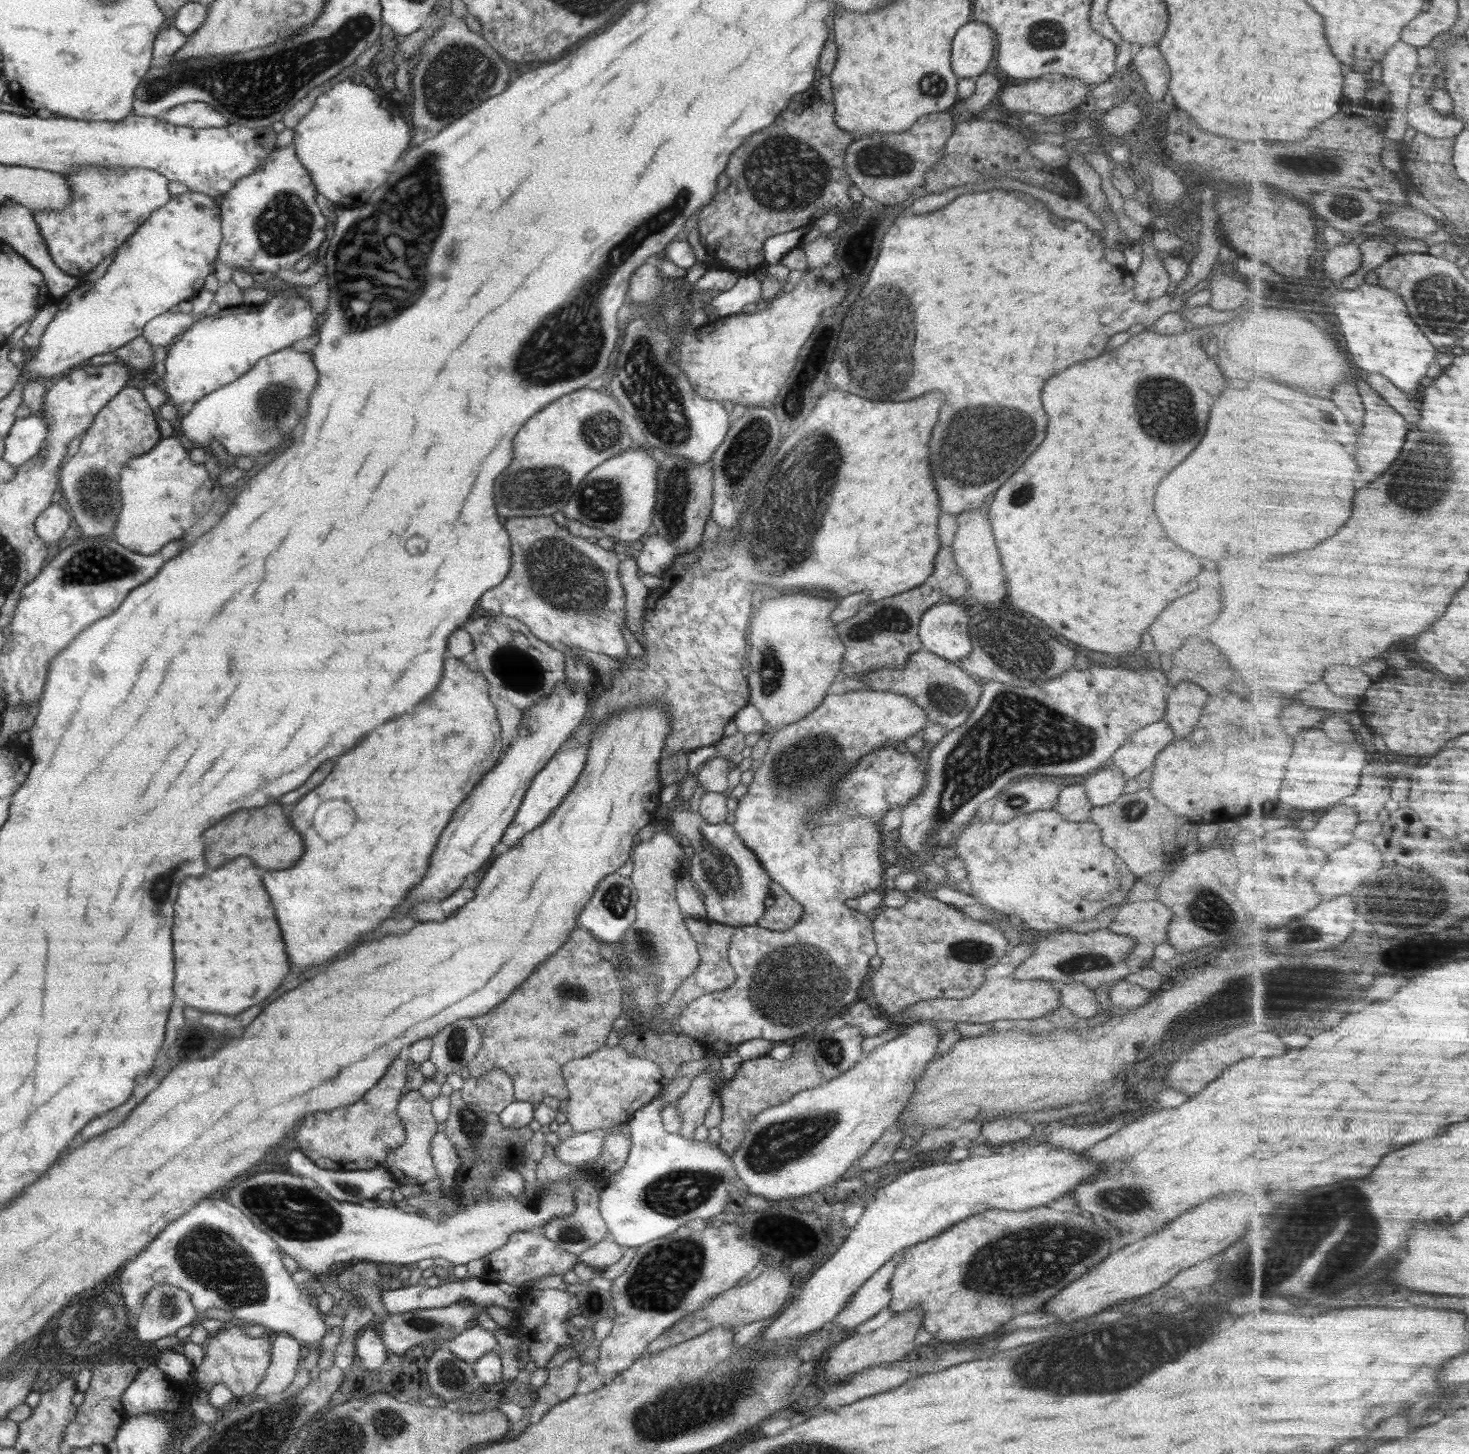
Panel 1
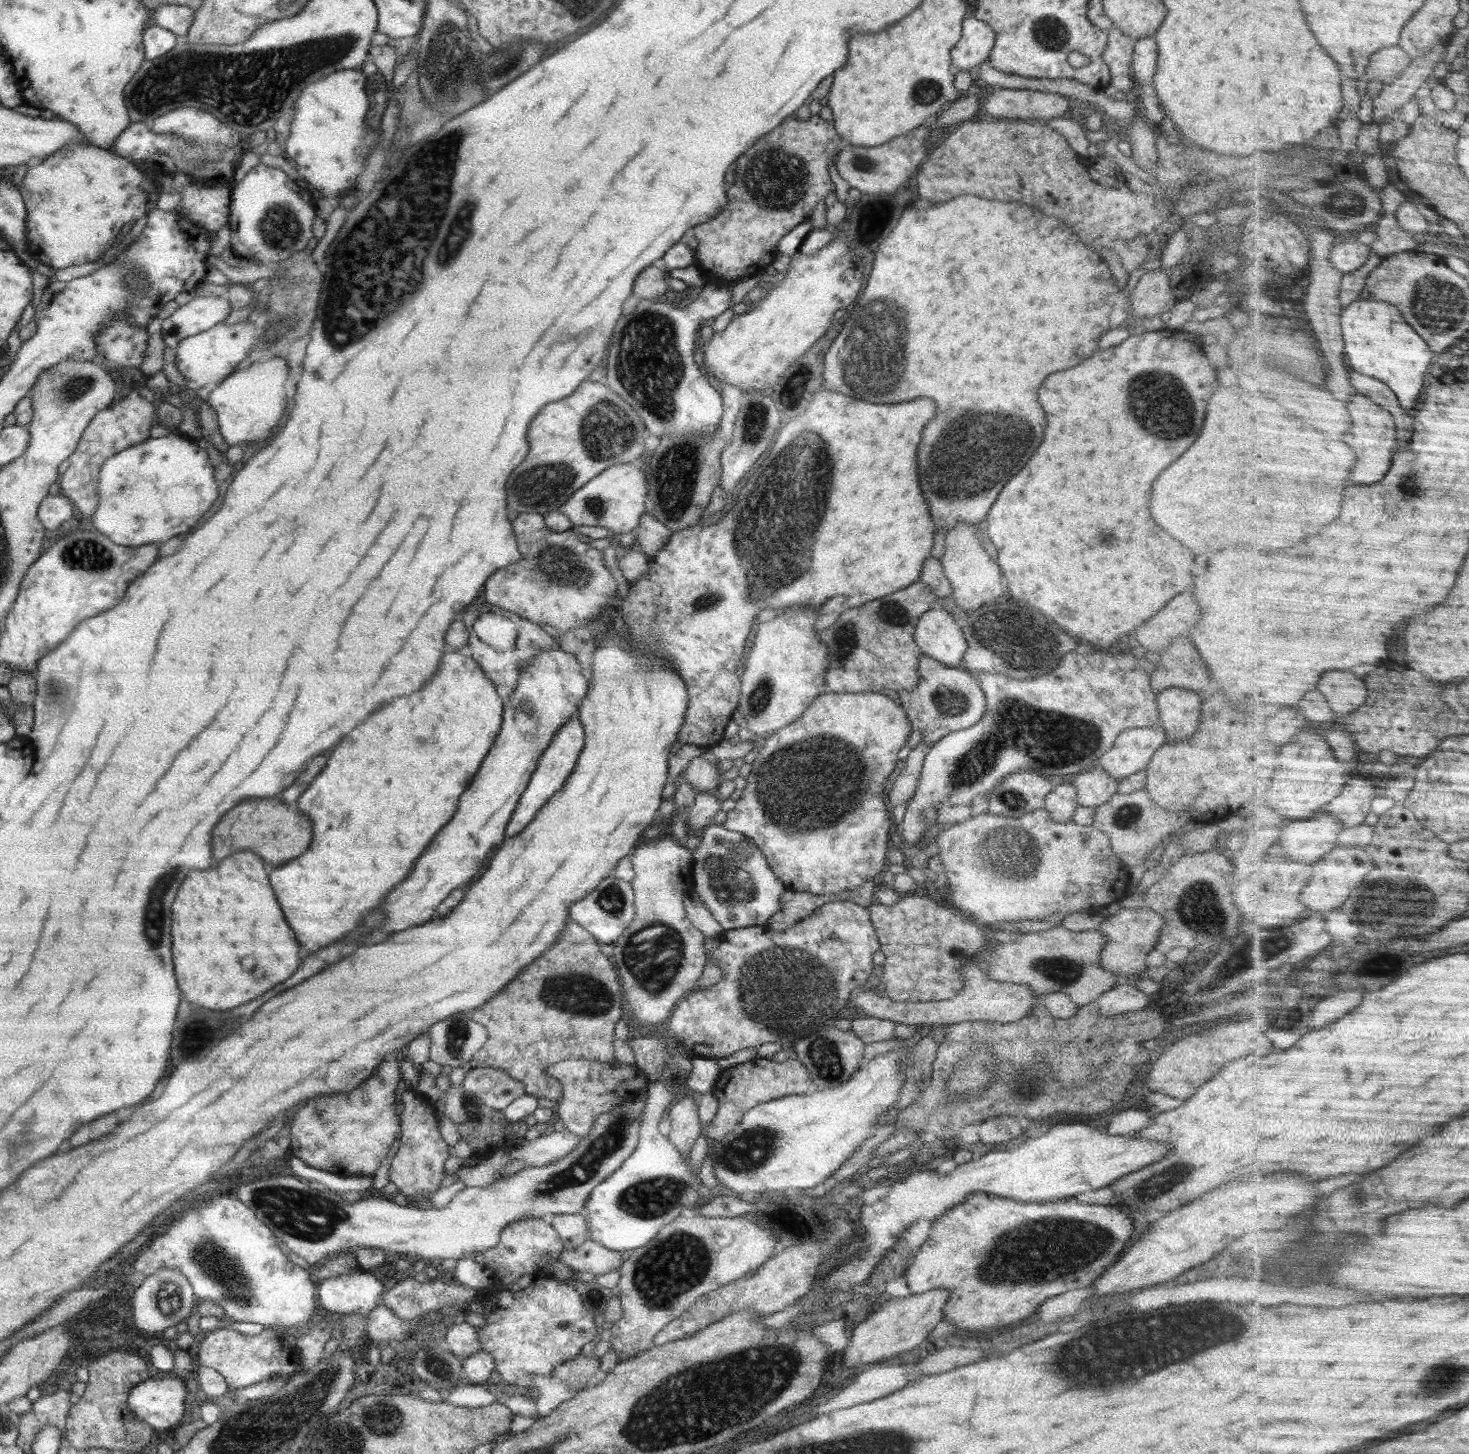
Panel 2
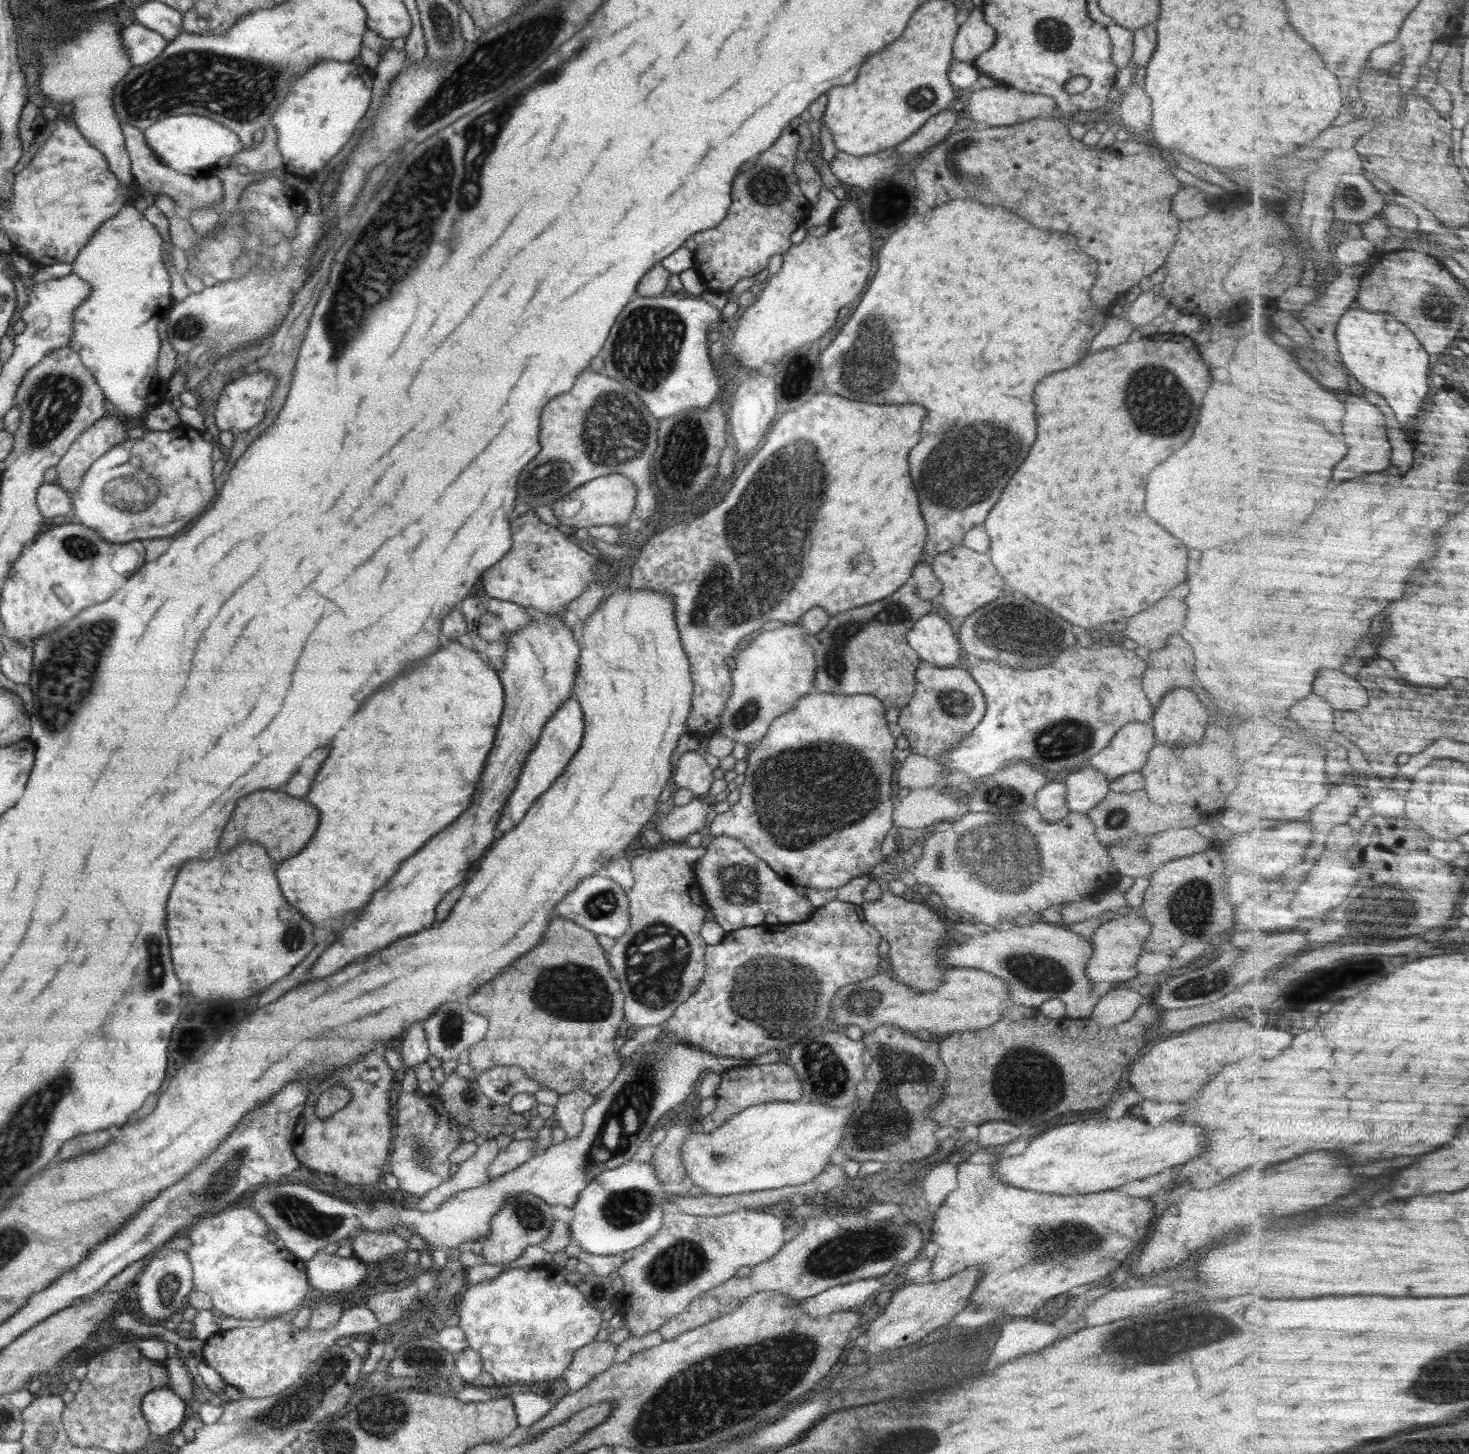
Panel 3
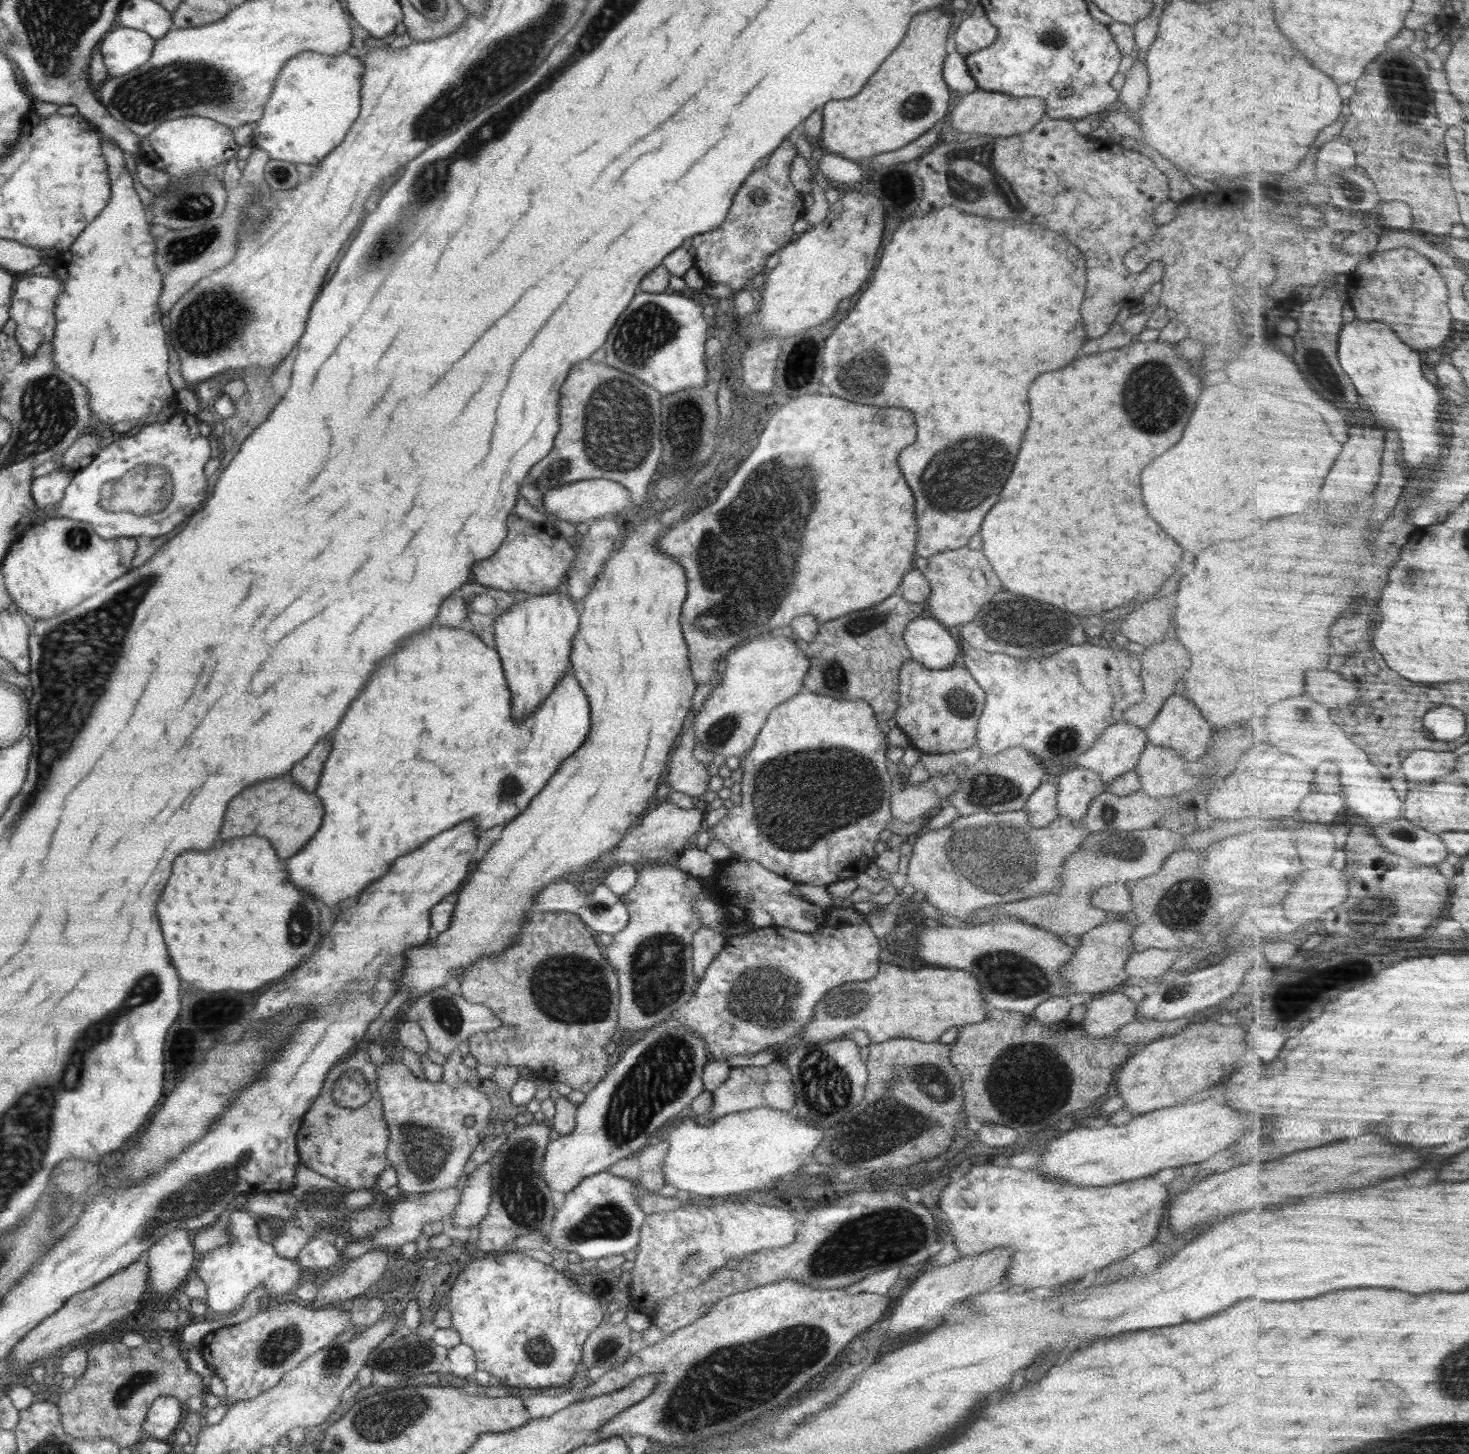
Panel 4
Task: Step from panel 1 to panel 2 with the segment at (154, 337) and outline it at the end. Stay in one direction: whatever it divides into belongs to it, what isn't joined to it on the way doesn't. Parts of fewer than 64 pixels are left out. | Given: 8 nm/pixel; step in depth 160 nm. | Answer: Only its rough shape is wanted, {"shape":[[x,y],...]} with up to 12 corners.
{"shape":[[225,295],[194,297],[163,320],[165,346],[224,321]]}

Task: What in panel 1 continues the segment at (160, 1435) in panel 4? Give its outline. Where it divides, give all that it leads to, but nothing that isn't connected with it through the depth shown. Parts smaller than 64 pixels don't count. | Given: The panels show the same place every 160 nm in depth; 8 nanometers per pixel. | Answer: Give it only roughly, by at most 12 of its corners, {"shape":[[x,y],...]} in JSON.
{"shape":[[157,1366],[140,1369],[124,1390],[125,1413],[180,1420],[190,1408]]}

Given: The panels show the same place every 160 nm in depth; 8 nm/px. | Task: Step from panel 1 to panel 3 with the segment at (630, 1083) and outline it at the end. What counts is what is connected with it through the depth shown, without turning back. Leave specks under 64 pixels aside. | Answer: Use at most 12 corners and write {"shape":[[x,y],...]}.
{"shape":[[582,1087],[559,1095],[553,1118],[568,1137],[582,1132],[597,1095]]}

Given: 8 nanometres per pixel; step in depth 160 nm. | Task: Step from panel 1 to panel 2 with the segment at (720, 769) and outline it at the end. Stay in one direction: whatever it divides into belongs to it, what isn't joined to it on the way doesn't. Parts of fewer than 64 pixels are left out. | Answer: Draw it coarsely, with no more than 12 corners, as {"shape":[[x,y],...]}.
{"shape":[[693,758],[681,780],[698,792],[715,792],[723,775],[716,762]]}

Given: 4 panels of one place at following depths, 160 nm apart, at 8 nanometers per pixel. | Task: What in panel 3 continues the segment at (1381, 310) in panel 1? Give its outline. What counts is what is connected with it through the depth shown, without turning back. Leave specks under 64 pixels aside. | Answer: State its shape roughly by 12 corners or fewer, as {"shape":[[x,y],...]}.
{"shape":[[1364,307],[1340,321],[1342,362],[1404,426],[1430,396],[1430,351]]}

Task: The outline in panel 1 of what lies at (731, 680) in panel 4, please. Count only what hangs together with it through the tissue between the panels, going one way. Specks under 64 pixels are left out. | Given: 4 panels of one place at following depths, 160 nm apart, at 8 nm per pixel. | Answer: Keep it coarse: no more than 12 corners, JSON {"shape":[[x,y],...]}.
{"shape":[[770,596],[750,618],[749,703],[773,731],[841,674],[837,600]]}

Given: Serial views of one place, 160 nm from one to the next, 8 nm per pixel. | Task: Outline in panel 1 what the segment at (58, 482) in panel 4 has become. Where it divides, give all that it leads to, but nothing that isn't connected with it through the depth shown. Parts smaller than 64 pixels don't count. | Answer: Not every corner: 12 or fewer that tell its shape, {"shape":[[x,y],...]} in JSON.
{"shape":[[64,502],[35,520],[44,544],[56,544],[74,520]]}

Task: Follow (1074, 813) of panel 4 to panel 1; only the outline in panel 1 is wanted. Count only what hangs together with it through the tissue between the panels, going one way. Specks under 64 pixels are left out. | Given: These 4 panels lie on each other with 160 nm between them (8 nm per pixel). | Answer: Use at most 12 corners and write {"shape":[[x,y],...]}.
{"shape":[[1107,765],[1084,782],[1094,807],[1118,800],[1126,779]]}

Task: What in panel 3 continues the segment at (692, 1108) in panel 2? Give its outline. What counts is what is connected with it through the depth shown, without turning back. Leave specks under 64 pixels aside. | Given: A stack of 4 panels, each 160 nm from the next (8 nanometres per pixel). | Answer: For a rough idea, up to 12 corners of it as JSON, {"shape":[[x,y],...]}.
{"shape":[[687,1116],[654,1146],[650,1164],[663,1186],[687,1174],[681,1146],[691,1131]]}

